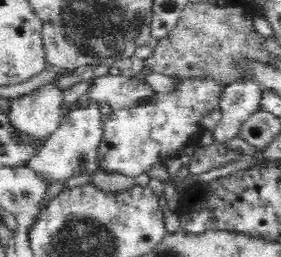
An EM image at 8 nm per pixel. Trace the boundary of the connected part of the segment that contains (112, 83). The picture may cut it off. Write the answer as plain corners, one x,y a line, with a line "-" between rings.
110,73
97,77
88,89
91,100
96,100
98,105
106,103
112,110
130,109
148,103
156,93
154,85
147,80

